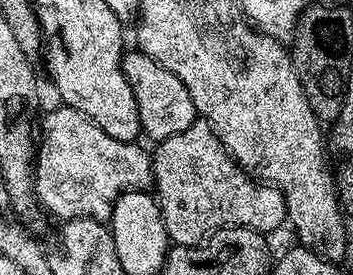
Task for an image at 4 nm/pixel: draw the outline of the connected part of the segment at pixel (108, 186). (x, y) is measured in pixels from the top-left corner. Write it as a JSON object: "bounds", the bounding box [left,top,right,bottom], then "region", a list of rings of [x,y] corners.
{"bounds":[34,104,154,222],"region":[[[58,104],[55,110],[50,110],[46,115],[43,113],[40,118],[40,137],[36,142],[36,157],[34,160],[34,197],[39,207],[43,206],[50,214],[55,214],[58,220],[67,218],[94,218],[98,222],[106,222],[110,214],[114,211],[116,200],[121,194],[128,193],[129,190],[146,190],[154,180],[154,163],[152,154],[149,149],[138,146],[137,141],[121,142],[120,140],[112,140],[112,136],[108,136],[108,132],[104,132],[104,128],[100,128],[88,116],[84,116],[76,108],[65,104]]]}

